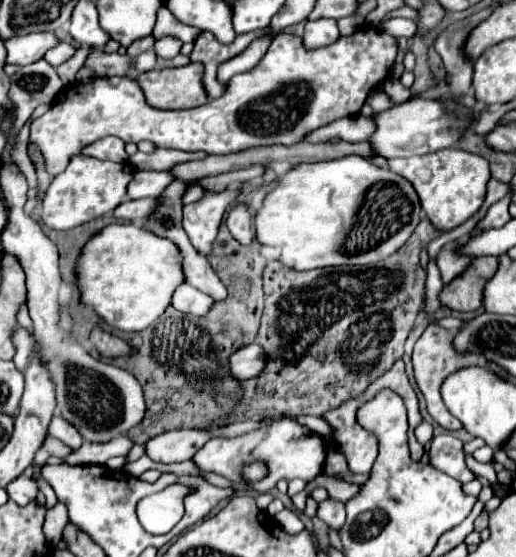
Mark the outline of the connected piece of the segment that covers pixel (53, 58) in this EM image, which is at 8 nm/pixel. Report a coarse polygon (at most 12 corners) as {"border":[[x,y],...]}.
{"border":[[61,43],[45,53],[49,65],[59,67],[75,55],[75,45]]}

